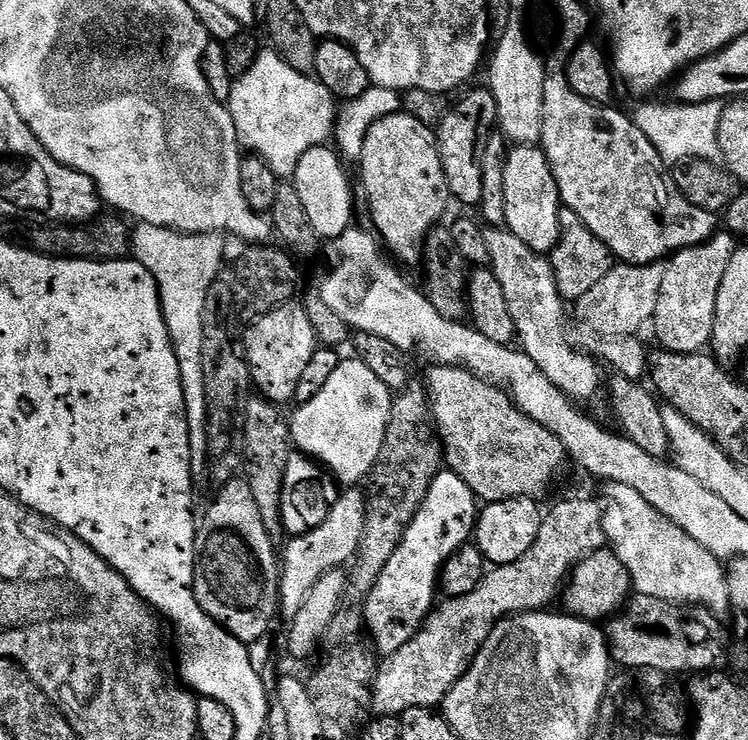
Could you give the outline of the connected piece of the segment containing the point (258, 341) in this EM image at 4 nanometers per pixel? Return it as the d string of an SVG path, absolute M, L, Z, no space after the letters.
M289 302L264 316L257 316L243 329L244 354L248 361L250 380L256 383L255 391L277 406L296 400L298 382L310 358L318 347L316 331L303 303Z

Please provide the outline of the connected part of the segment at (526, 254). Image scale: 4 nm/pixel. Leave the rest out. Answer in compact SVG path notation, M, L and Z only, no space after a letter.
M487 227L483 238L490 253L492 272L505 291L521 351L525 352L546 374L546 378L554 382L569 399L581 402L580 400L594 397L599 386L600 389L602 386L599 367L595 359L585 351L576 353L568 338L564 320L566 306L557 288L551 261L545 255L526 246L506 228Z

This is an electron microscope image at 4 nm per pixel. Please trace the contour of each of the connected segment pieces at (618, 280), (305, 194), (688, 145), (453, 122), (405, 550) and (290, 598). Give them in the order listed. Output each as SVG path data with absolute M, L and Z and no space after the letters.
M617 263L580 300L575 301L576 316L598 336L636 336L644 328L644 323L656 315L658 298L662 290L664 264Z
M327 145L312 147L302 156L292 177L292 183L298 191L298 198L302 201L313 230L317 237L326 238L325 240L340 237L354 222L354 202L348 197L348 176L344 173L341 162L343 163L335 149Z
M707 100L701 104L681 104L671 102L672 104L648 104L652 102L640 102L636 109L630 112L633 122L650 138L650 146L658 150L658 154L669 166L675 166L684 160L710 160L713 162L721 159L720 143L718 142L718 126L724 113L725 105L719 100Z
M487 87L465 91L460 101L453 103L438 125L440 157L446 174L451 199L460 204L479 205L482 198L482 160L486 136L480 133L496 116L496 100Z
M441 470L433 478L430 490L422 506L414 514L414 522L410 522L398 550L394 550L394 558L386 562L386 570L382 570L374 590L370 590L368 600L364 604L364 623L367 631L372 631L371 643L377 653L385 657L393 656L395 652L402 650L402 646L424 624L424 619L434 607L434 601L437 599L435 596L438 596L440 570L458 549L473 539L477 515L478 501L470 486L466 486L466 482L462 482L462 478L458 478L458 474L454 474L451 470Z
M348 486L337 496L326 518L316 528L309 528L308 532L300 536L291 537L288 546L282 552L280 577L280 602L278 605L281 615L285 619L292 619L302 602L310 594L310 590L327 572L343 569L355 557L356 547L364 533L364 510L366 496L356 486Z

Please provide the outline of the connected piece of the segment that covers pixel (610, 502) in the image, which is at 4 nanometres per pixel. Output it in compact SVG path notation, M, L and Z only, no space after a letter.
M625 484L603 485L602 507L604 510L604 539L607 547L626 566L626 570L632 579L633 589L641 596L650 598L662 598L671 600L673 604L699 604L702 608L708 608L711 613L721 620L727 619L732 612L732 603L728 593L728 578L725 565L714 554L710 554L686 530L682 530L674 522L663 516L656 510L638 490L632 490Z

